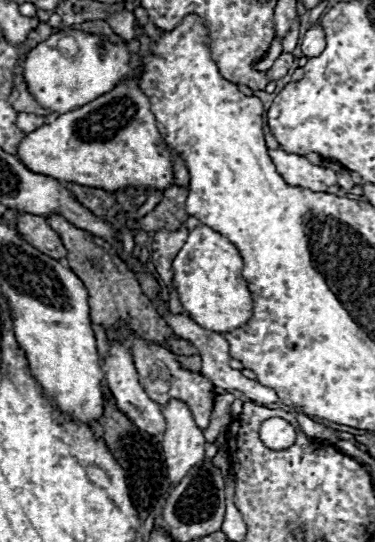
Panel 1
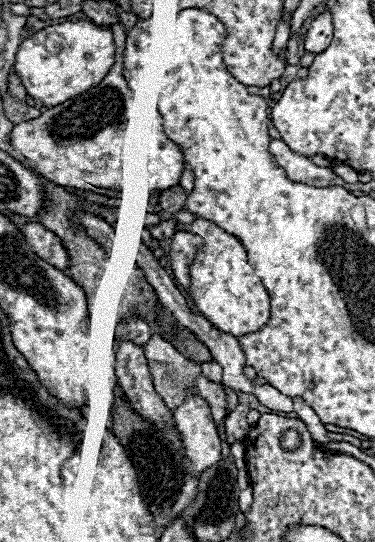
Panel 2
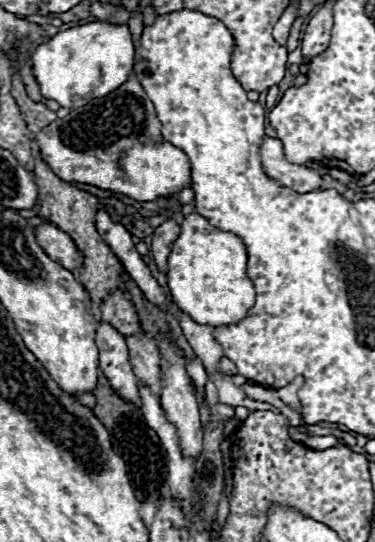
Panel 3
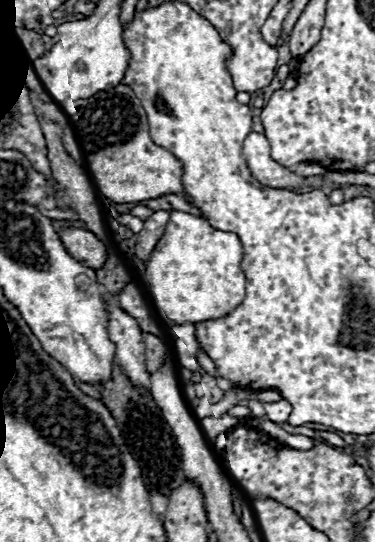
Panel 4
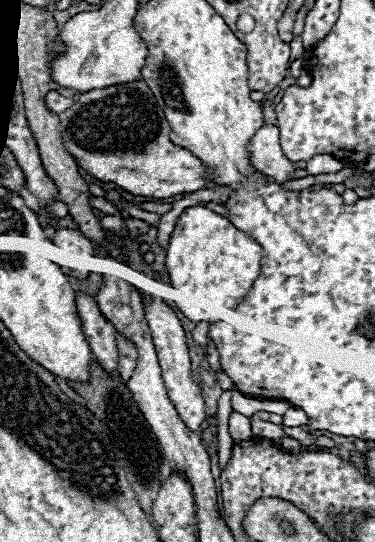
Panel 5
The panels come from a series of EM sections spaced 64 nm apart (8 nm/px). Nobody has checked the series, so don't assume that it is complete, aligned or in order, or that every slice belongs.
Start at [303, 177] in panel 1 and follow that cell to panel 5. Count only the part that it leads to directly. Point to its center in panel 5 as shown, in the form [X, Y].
[266, 155]

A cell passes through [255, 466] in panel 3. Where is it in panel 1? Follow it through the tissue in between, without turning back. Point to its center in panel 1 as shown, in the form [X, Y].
[313, 485]

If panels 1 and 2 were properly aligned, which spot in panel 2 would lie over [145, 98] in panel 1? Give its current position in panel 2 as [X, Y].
[128, 92]

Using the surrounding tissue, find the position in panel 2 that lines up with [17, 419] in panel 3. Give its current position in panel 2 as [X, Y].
[15, 423]

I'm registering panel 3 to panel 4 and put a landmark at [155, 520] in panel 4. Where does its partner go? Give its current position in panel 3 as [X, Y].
[144, 519]

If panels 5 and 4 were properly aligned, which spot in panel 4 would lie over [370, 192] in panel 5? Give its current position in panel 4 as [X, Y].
[357, 196]

